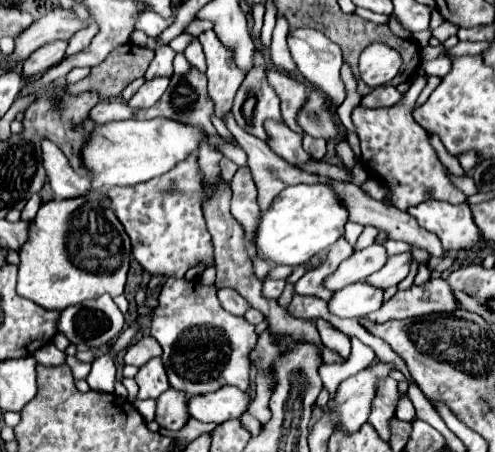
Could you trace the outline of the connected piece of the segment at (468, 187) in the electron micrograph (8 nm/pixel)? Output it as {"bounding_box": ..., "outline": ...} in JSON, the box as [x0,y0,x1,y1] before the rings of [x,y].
{"bounding_box":[448,172,476,196],"outline":[[[448,172],[448,178],[452,182],[452,186],[456,186],[460,192],[464,192],[466,196],[470,194],[476,194],[476,186],[474,186],[474,180],[472,178],[466,178],[466,176],[454,176]]]}

